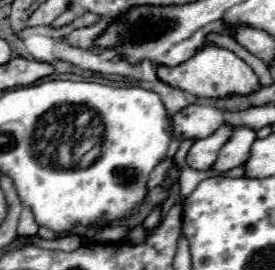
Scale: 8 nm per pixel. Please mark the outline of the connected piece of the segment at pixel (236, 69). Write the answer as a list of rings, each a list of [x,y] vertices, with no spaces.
[[[217,45],[201,47],[193,57],[189,57],[185,63],[179,63],[177,67],[157,65],[157,77],[161,81],[177,87],[177,89],[183,89],[187,93],[195,93],[203,99],[225,97],[225,95],[231,95],[231,93],[249,95],[259,85],[259,79],[257,79],[255,71],[243,59],[239,59],[233,51],[217,47]]]

